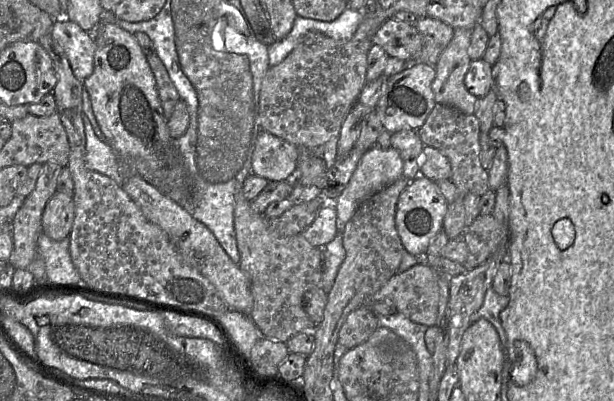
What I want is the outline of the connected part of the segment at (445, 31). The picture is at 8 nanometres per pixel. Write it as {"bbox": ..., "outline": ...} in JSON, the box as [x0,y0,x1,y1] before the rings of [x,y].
{"bbox":[415,17,454,66],"outline":[[[432,17],[417,18],[415,26],[422,39],[421,52],[415,62],[435,66],[441,53],[452,40],[454,29]]]}

